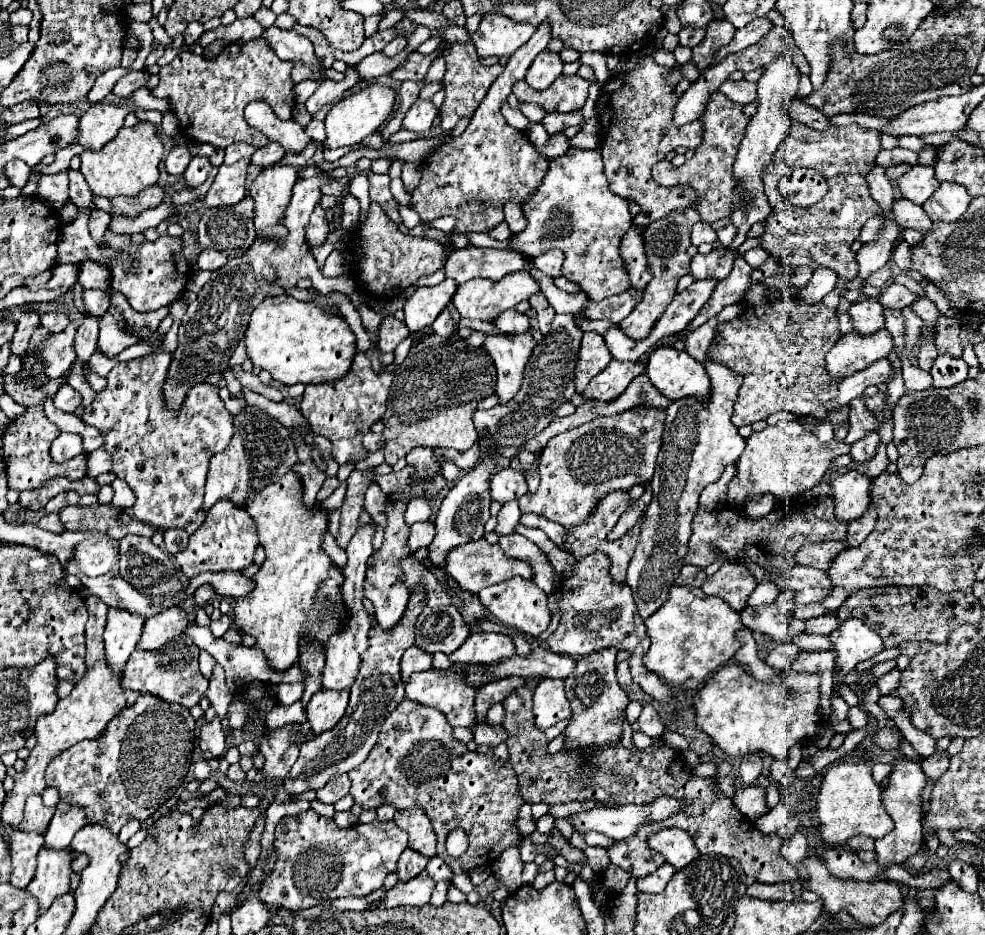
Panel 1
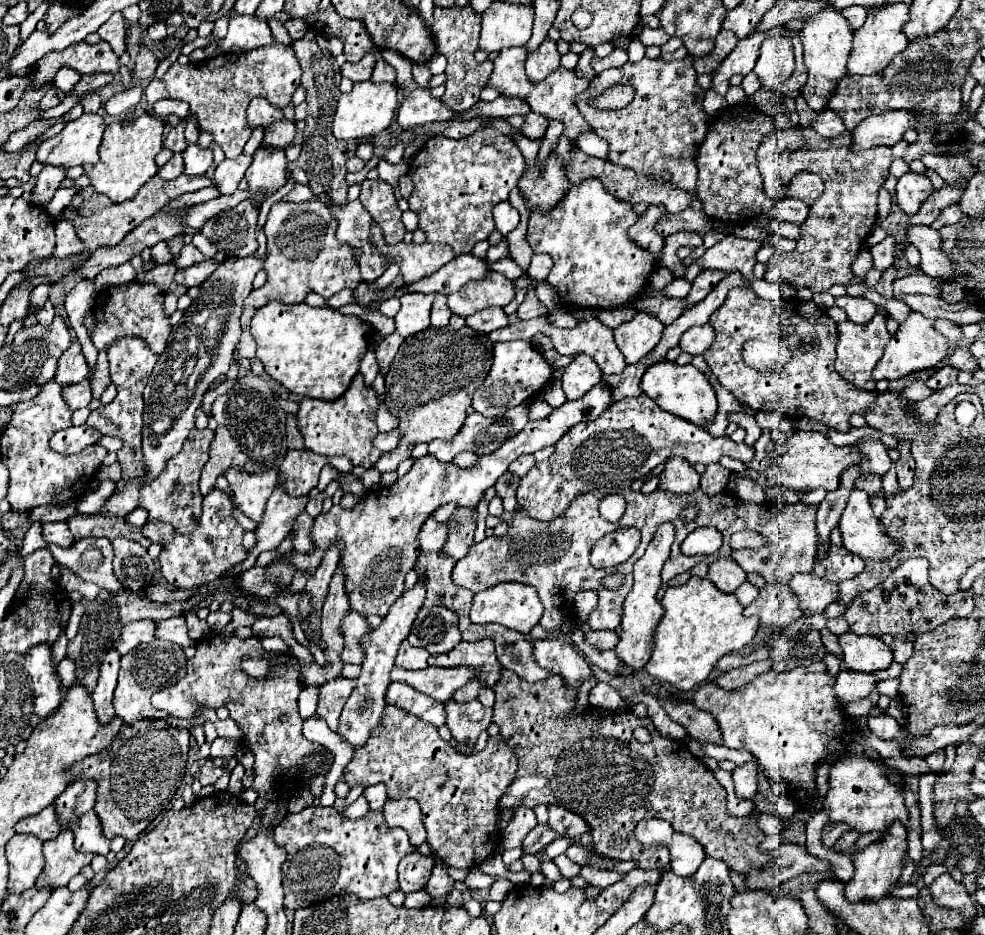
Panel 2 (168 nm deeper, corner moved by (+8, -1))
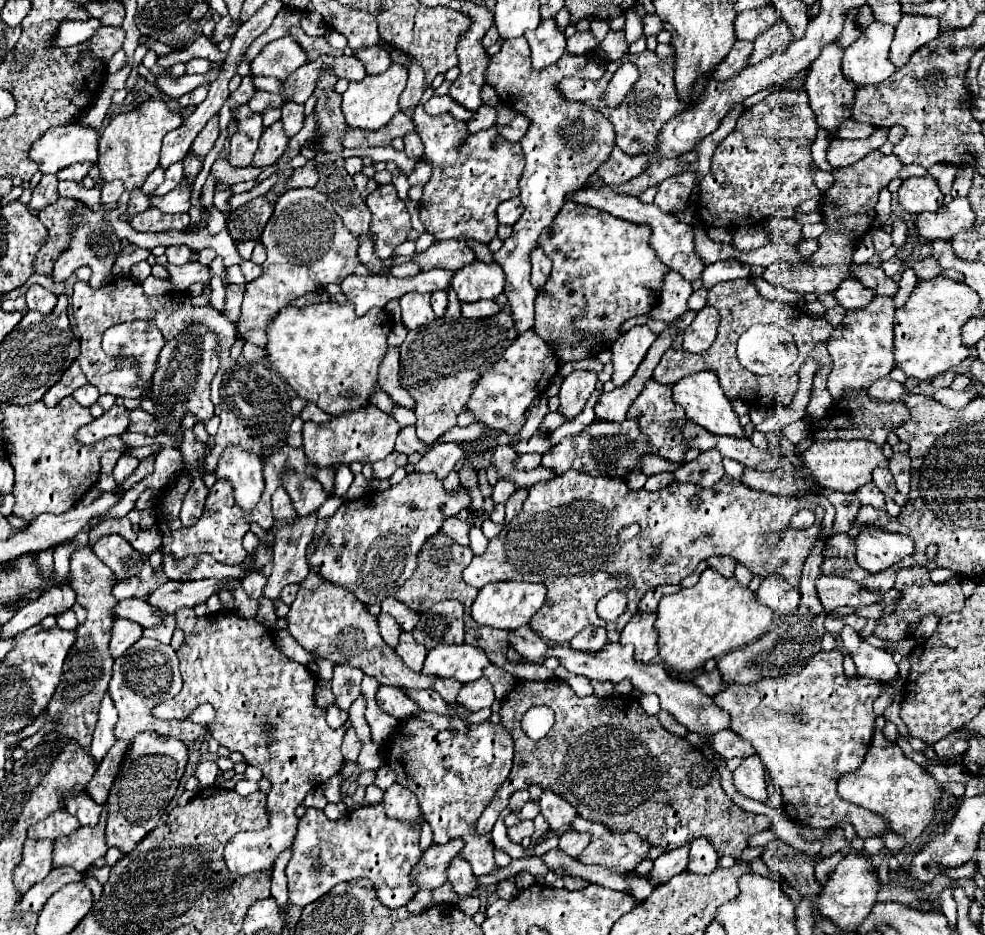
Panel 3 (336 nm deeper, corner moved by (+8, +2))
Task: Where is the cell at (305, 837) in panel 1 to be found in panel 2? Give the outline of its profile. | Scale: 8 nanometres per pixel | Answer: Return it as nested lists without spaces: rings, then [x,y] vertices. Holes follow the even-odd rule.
[[[321,805],[287,815],[275,829],[275,841],[289,853],[289,871],[283,875],[285,909],[289,911],[339,893],[355,893],[359,899],[387,897],[399,889],[399,861],[415,851],[403,829],[391,829],[385,823],[383,811],[367,811],[359,819],[349,819],[343,811]]]

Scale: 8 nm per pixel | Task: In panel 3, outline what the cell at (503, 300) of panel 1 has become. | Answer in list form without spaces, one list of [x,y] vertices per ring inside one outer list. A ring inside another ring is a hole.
[[[471,262],[455,272],[451,286],[461,302],[495,300],[505,288],[505,274],[495,262]]]

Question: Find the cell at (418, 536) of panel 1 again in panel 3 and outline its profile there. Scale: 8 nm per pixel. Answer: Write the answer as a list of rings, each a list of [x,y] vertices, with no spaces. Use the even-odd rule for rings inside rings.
[[[451,516],[451,518],[447,518],[447,520],[443,522],[441,534],[447,534],[453,542],[457,542],[457,544],[461,544],[461,546],[467,546],[467,544],[469,544],[469,542],[467,542],[467,530],[469,530],[469,528],[471,528],[469,522]]]

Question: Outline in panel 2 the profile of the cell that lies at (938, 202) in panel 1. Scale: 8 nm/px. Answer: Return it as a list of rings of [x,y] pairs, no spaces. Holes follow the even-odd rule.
[[[949,205],[949,207],[945,207],[943,211],[941,211],[941,215],[933,221],[933,229],[941,229],[941,227],[945,227],[945,225],[955,225],[959,219],[963,217],[963,213],[961,213],[961,209],[959,209],[959,205]]]

